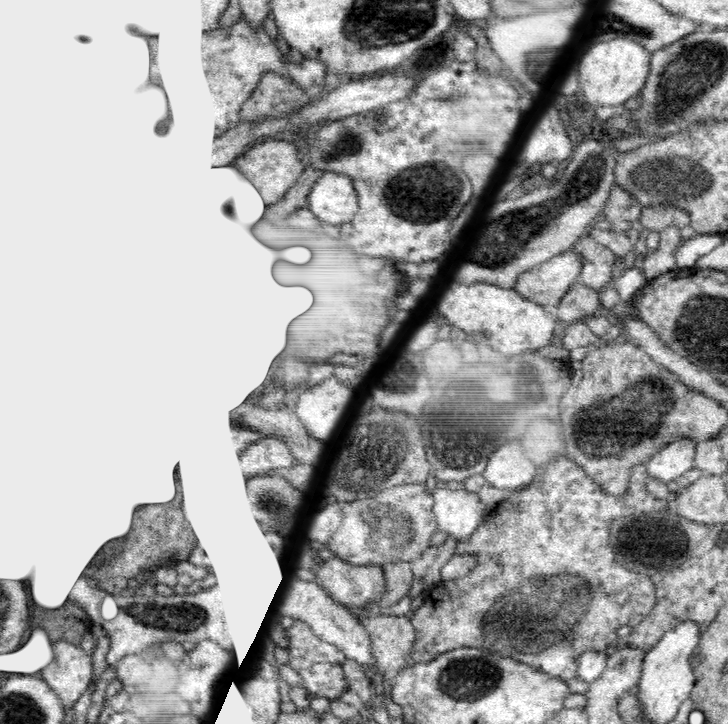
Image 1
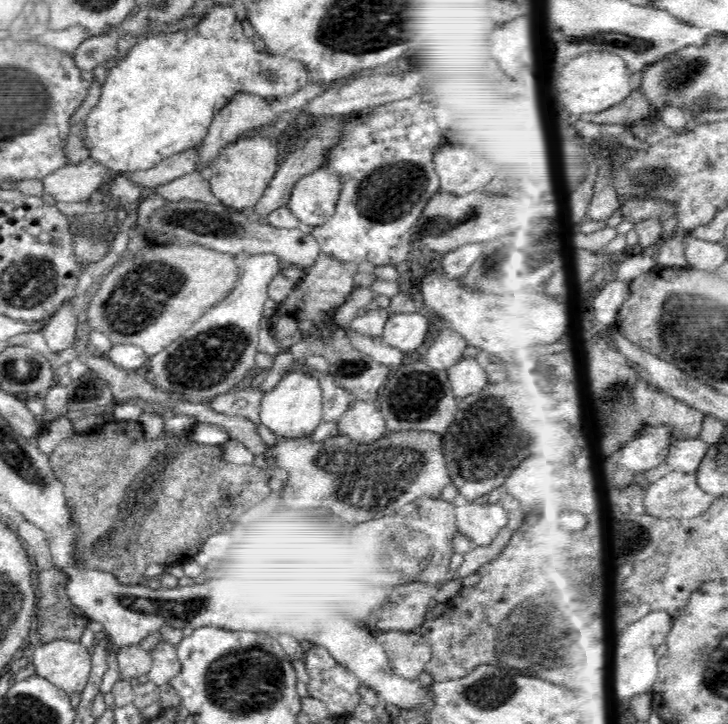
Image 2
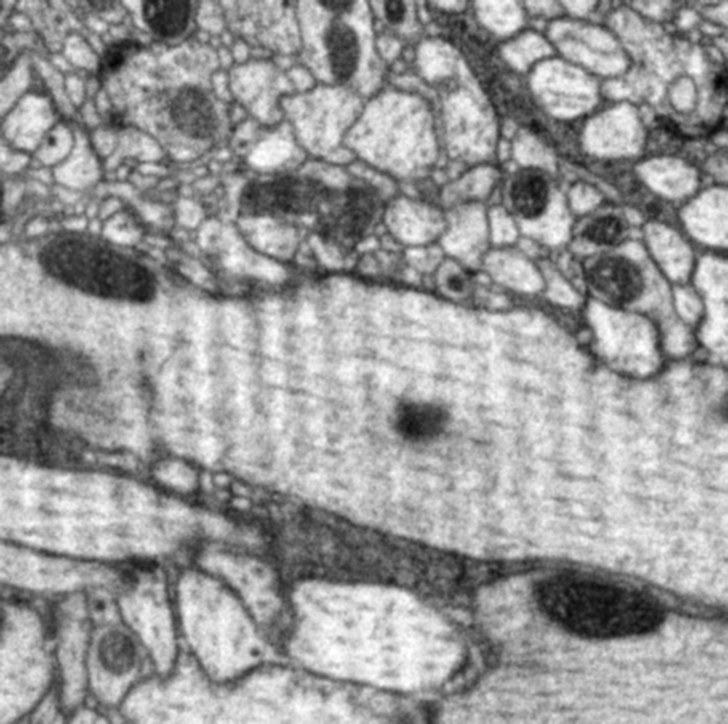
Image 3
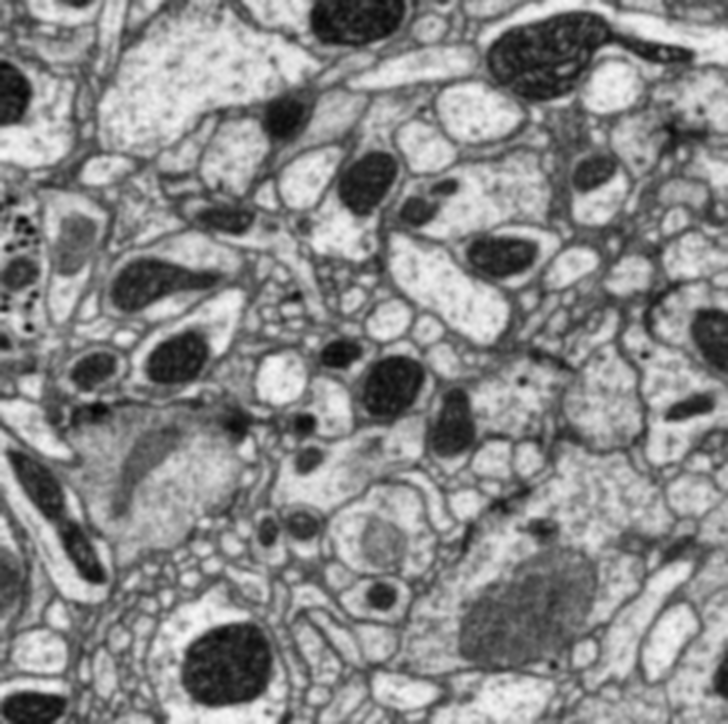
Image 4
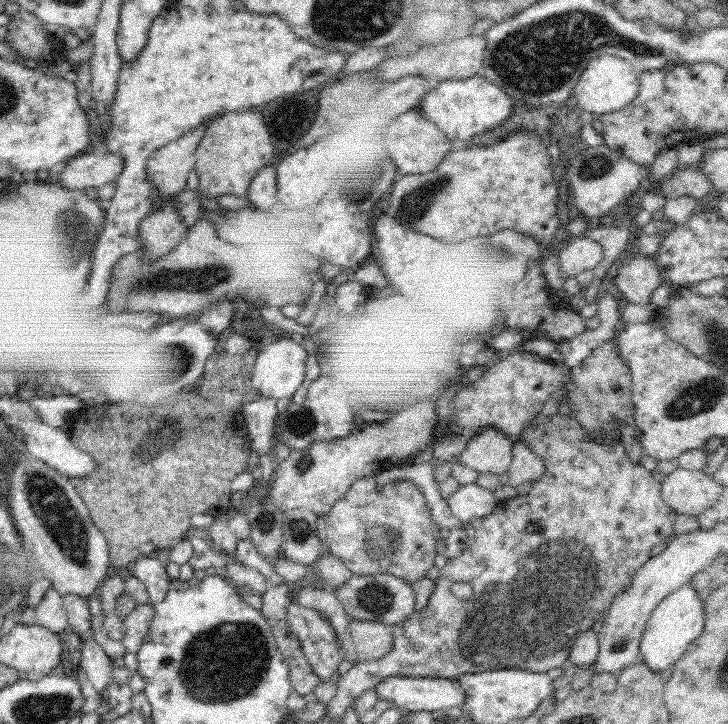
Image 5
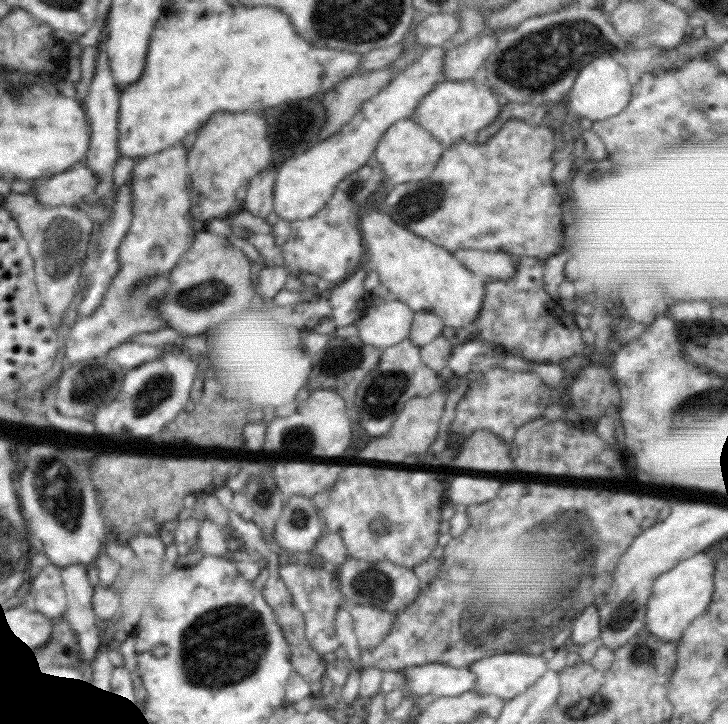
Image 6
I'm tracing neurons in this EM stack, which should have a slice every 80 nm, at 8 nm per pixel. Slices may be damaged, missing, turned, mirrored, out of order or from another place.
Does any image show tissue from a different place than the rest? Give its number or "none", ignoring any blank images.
3

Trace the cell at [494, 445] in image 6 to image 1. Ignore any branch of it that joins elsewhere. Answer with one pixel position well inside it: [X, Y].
[509, 470]

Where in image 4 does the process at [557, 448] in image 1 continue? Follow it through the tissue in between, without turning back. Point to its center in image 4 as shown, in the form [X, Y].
[529, 460]

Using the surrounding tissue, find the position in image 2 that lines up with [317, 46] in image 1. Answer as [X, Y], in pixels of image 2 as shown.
[291, 50]

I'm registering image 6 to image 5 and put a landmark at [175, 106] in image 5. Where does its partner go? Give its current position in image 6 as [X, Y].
[174, 113]

